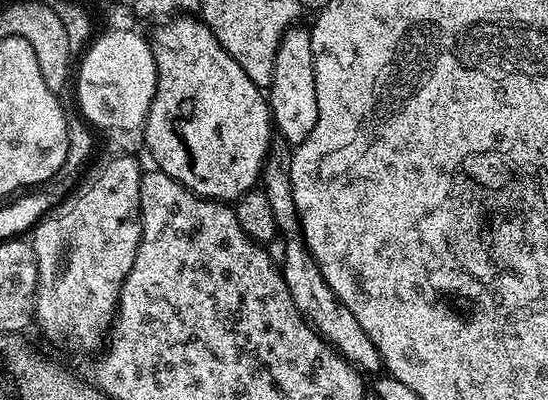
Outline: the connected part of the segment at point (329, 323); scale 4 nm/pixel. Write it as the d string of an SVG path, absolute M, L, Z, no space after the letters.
M282 146L270 148L267 162L261 172L261 189L269 197L269 206L273 209L273 217L277 221L279 231L287 238L283 247L283 263L281 259L281 274L285 285L291 294L293 305L299 314L313 328L316 335L324 343L330 345L351 366L359 368L360 372L380 370L383 359L377 353L373 341L369 341L369 333L361 329L357 317L349 313L349 309L335 296L333 289L325 281L315 258L309 254L303 244L303 236L299 234L299 219L295 215L293 191L291 189L291 160L288 152Z

